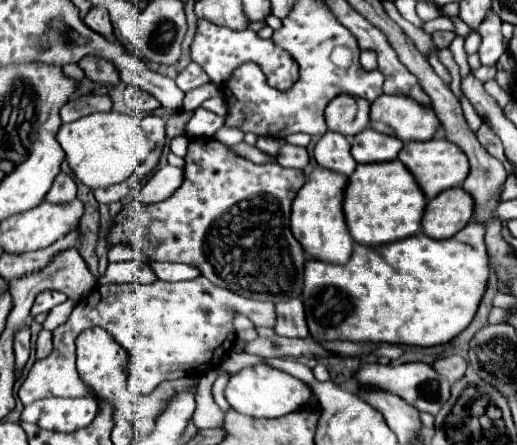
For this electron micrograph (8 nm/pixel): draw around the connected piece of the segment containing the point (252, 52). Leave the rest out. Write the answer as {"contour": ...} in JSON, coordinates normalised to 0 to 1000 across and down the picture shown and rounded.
{"contour":[[[385,47],[381,56],[381,79],[377,92],[369,101],[369,133],[377,142],[385,142],[393,151],[393,160],[408,173],[408,182],[439,182],[447,173],[447,164],[478,137],[497,142],[513,173],[520,178],[520,191],[540,200],[540,204],[555,204],[578,173],[578,155],[567,137],[567,128],[551,115],[532,106],[532,97],[524,88],[501,88],[493,70],[447,70],[447,65],[431,65],[420,56],[408,56],[404,47]]]}

